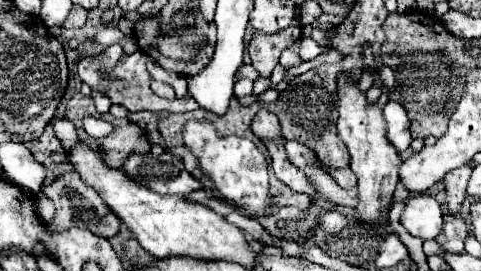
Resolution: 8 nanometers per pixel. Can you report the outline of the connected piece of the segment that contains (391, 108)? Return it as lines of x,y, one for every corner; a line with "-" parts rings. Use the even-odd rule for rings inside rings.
388,101
384,105
384,119
386,119
386,137
388,141
398,147
398,151
408,149
412,137
410,137
410,121
406,117
406,111
396,103
396,101

